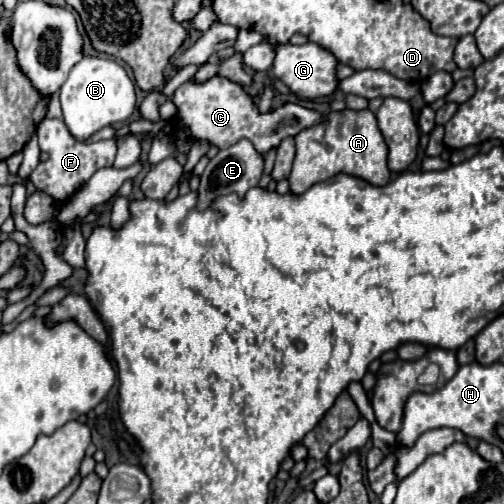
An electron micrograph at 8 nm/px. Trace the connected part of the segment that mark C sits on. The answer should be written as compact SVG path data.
M214 76L206 84L182 84L174 94L174 104L178 108L178 118L190 128L194 140L208 140L218 148L228 148L238 140L246 138L262 154L268 154L270 148L276 148L282 138L296 136L300 130L314 126L322 120L320 112L308 110L292 102L286 102L282 106L276 106L276 110L260 114L252 98L242 90L242 86L222 76Z

